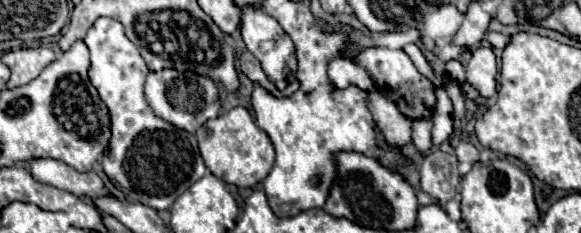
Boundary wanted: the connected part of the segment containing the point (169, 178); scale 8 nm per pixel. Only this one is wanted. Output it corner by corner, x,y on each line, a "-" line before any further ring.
98,18
88,30
84,44
90,50
90,82
98,90
110,114
110,142
100,160
104,174
120,186
126,198
146,204
158,212
168,210
174,200
206,174
196,136
176,130
170,122
158,118
144,98
144,80
148,66
138,48
126,38
118,20

